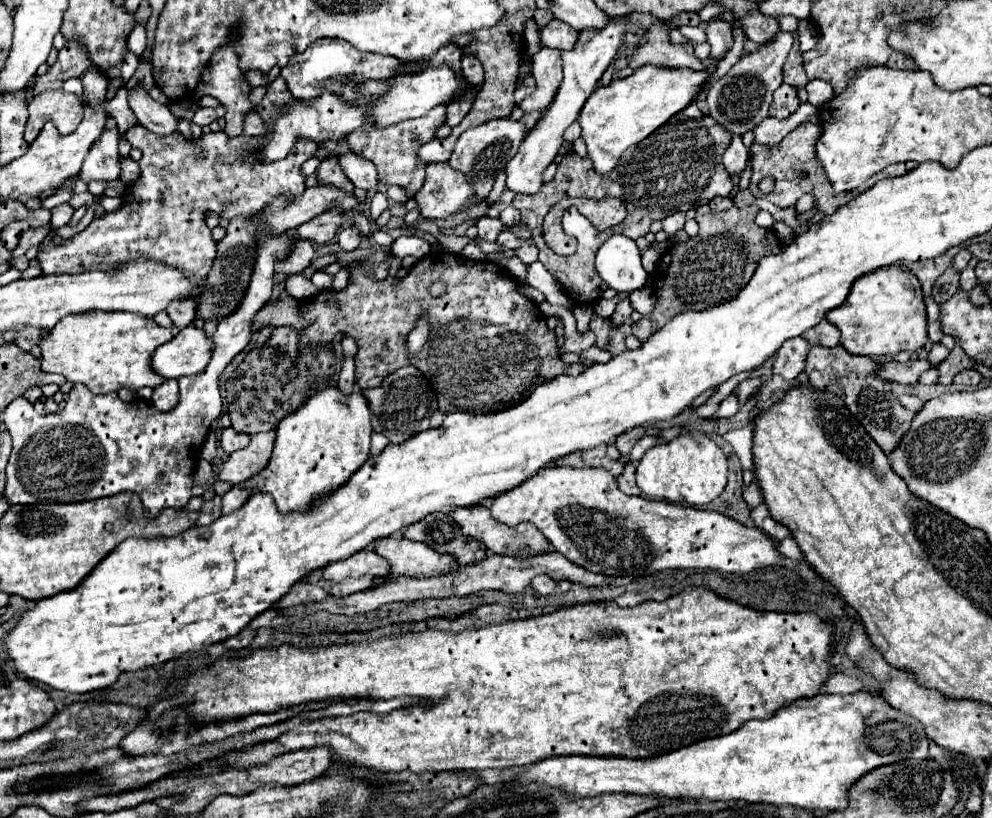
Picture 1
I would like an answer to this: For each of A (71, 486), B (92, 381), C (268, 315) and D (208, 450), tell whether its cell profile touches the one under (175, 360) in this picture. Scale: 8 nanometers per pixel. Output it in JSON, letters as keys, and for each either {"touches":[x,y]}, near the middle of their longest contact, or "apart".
{"A":{"touches":[206,363]},"B":{"touches":[152,355]},"C":"apart","D":"apart"}

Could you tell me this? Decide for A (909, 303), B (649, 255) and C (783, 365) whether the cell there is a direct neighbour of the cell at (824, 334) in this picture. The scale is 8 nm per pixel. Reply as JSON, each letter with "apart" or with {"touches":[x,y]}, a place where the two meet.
{"A":{"touches":[835,327]},"B":"apart","C":{"touches":[807,340]}}

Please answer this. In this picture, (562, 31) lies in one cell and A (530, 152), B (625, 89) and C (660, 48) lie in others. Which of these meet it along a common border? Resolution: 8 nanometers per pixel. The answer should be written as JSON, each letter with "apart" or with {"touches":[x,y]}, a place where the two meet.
{"A":{"touches":[574,45]},"B":"apart","C":"apart"}

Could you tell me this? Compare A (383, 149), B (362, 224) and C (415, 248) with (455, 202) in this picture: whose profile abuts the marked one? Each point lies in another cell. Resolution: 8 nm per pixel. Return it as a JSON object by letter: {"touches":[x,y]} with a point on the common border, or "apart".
{"A":{"touches":[417,190]},"B":"apart","C":"apart"}

